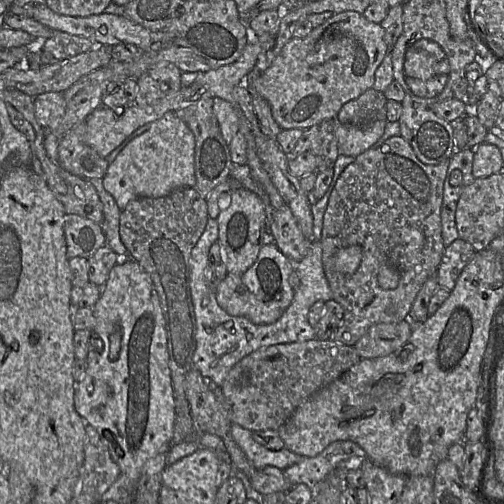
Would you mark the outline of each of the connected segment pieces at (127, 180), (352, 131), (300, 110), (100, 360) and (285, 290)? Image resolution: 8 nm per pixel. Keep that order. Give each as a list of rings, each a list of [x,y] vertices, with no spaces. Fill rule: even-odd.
[[[175,111],[166,112],[153,121],[148,130],[131,140],[108,165],[102,178],[103,188],[114,198],[122,211],[127,204],[141,197],[159,198],[186,187],[195,187],[195,138],[187,124],[177,117]]]
[[[386,118],[365,126],[343,125],[337,122],[335,133],[339,154],[355,158],[373,147],[382,137],[387,123]]]
[[[346,11],[333,14],[303,39],[291,38],[272,63],[254,80],[254,89],[270,105],[281,129],[304,129],[324,120],[335,119],[341,107],[372,88],[375,72],[388,52],[385,31],[363,14]]]
[[[119,255],[118,262],[111,269],[92,310],[95,317],[92,336],[103,342],[103,349],[89,350],[85,374],[76,383],[74,407],[84,419],[84,426],[90,424],[97,430],[113,461],[119,466],[121,474],[126,475],[136,486],[147,461],[160,453],[168,454],[174,434],[175,400],[165,319],[150,275],[131,257],[119,259]],[[116,331],[120,336],[119,350],[117,354],[110,355],[110,336]]]
[[[267,240],[251,267],[243,274],[228,273],[215,289],[218,305],[231,316],[242,316],[252,323],[272,324],[276,322],[291,304],[294,289],[289,283],[293,272],[291,262],[272,240]]]

